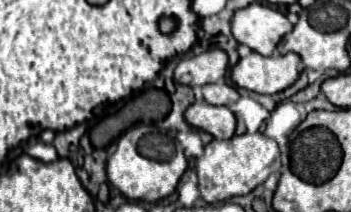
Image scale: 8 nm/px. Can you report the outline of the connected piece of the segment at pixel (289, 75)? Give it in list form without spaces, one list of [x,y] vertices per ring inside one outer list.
[[[246,45],[238,47],[239,61],[232,69],[232,81],[238,87],[250,89],[254,93],[280,93],[286,87],[290,87],[300,77],[300,57],[296,53],[281,55],[276,49],[270,57],[264,57],[260,53],[252,51]]]

